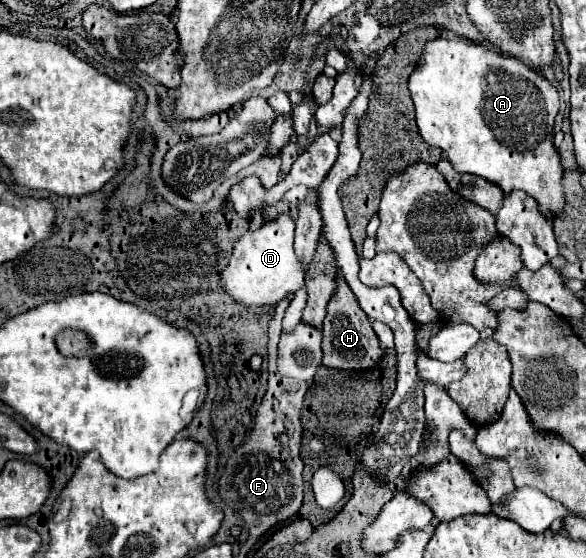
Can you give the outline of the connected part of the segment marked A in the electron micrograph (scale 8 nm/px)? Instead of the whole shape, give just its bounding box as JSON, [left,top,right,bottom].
[410,37,564,217]

